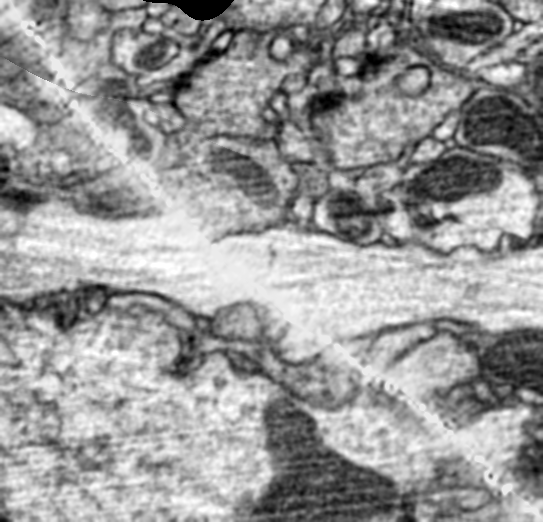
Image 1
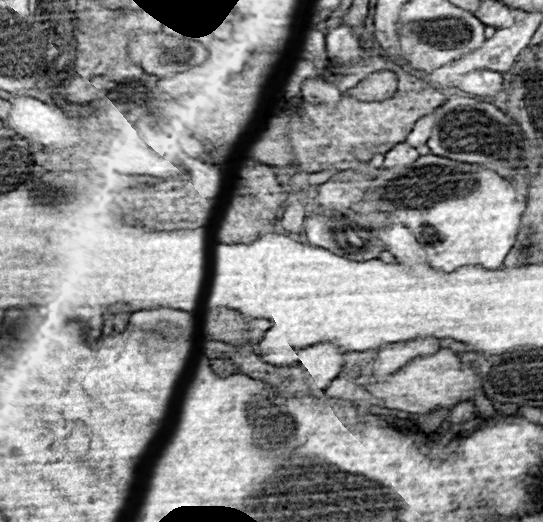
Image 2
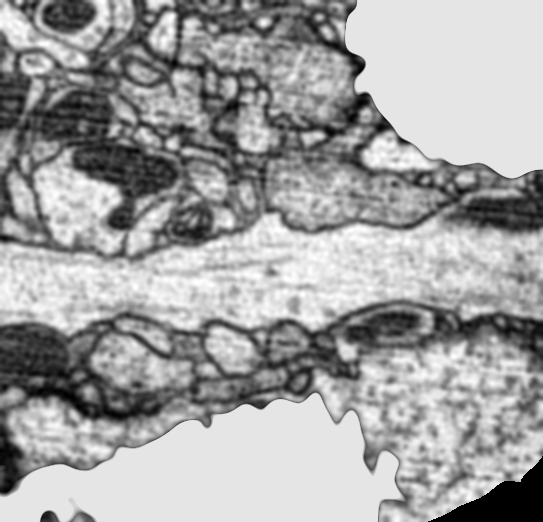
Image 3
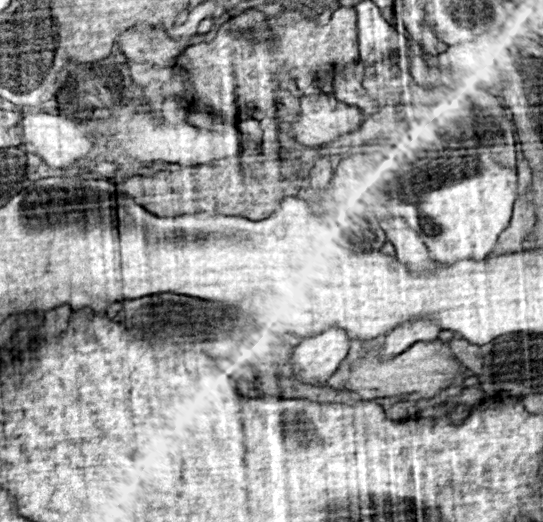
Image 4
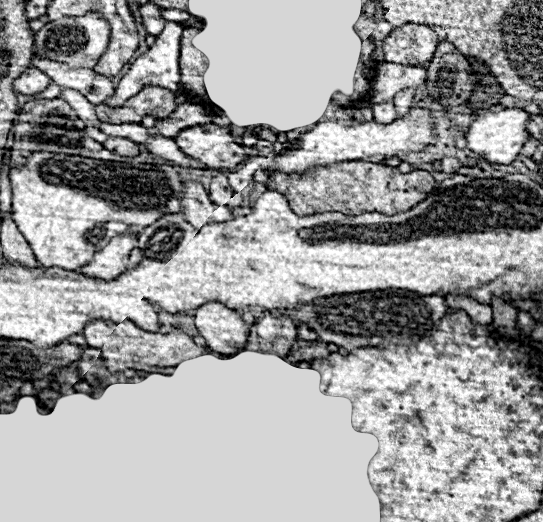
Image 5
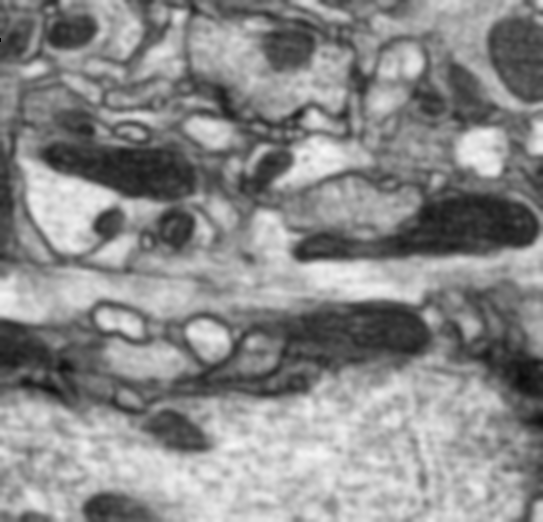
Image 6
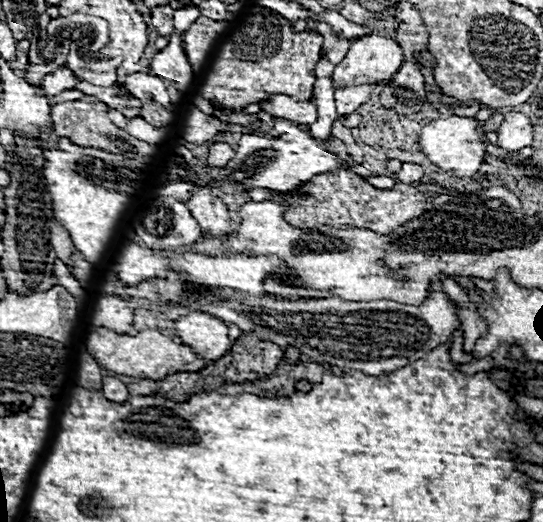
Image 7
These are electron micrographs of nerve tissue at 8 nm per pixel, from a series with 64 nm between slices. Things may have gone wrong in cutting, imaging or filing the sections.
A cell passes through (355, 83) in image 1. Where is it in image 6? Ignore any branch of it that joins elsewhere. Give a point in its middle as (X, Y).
(171, 115)

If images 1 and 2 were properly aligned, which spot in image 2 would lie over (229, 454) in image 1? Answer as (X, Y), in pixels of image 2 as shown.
(204, 452)

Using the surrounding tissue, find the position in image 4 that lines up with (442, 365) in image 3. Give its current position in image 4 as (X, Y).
(123, 355)

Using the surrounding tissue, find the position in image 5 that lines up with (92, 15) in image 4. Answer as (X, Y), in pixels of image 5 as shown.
(468, 10)

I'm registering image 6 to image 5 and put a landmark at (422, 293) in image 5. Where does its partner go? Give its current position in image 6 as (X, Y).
(412, 307)

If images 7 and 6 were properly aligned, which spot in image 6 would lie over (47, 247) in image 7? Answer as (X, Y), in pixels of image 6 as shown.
(8, 231)

